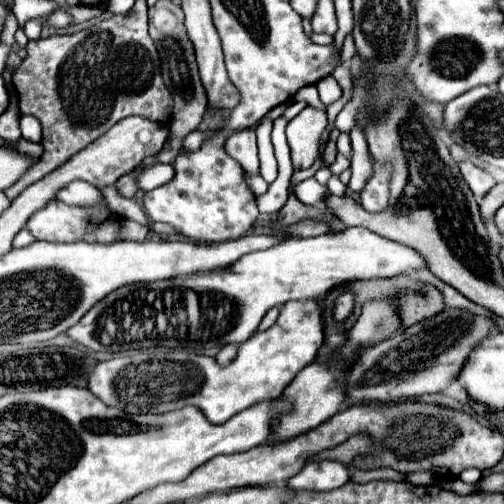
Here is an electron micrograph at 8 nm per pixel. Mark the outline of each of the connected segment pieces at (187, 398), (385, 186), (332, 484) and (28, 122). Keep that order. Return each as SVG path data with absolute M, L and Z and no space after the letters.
M315 300L287 302L269 330L257 332L253 338L239 344L237 358L229 366L217 364L211 356L201 356L181 348L137 352L135 356L99 362L89 372L87 390L107 406L127 414L165 414L185 406L195 406L209 422L219 424L245 408L265 400L275 400L297 372L315 360L321 344L321 306Z
M373 160L373 174L365 182L361 196L361 206L369 212L381 212L389 200L389 180L391 180L391 164L383 164Z
M323 460L323 462L307 464L285 486L293 492L299 492L299 490L327 492L327 490L343 486L345 482L349 482L349 468L339 464L339 462Z
M21 116L21 134L25 140L31 140L31 142L37 142L41 140L41 124L39 120L35 120L35 116Z

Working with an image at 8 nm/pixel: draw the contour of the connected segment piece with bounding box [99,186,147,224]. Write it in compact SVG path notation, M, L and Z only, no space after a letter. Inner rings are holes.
M103 186L99 188L103 198L107 200L107 204L111 204L111 210L121 216L121 218L129 218L141 224L147 224L147 216L143 212L143 208L133 200L133 198L125 198L115 186Z

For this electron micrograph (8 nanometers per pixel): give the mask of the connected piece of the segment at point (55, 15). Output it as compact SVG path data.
M57 10L49 14L44 22L44 25L53 26L56 28L63 28L71 24L71 17L64 10Z

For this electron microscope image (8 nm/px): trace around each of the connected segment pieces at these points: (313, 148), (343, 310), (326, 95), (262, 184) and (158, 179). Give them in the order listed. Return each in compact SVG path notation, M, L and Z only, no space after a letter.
M307 106L287 124L287 142L291 148L293 170L313 166L321 148L321 134L327 128L327 114Z
M343 292L337 300L335 300L335 308L333 308L333 318L337 322L343 322L351 316L355 306L355 294L353 292Z
M331 76L321 78L321 80L315 84L315 88L319 90L319 98L321 98L321 102L323 102L325 106L331 104L331 102L335 102L335 100L341 96L341 88L339 88L339 84L335 82L335 78L331 78Z
M245 174L245 182L247 182L249 190L251 190L255 196L263 194L263 192L269 188L269 184L267 184L259 174Z
M156 163L149 168L143 168L137 182L139 182L139 188L149 192L153 188L159 188L159 186L167 184L173 176L175 176L175 170L173 170L172 164Z

